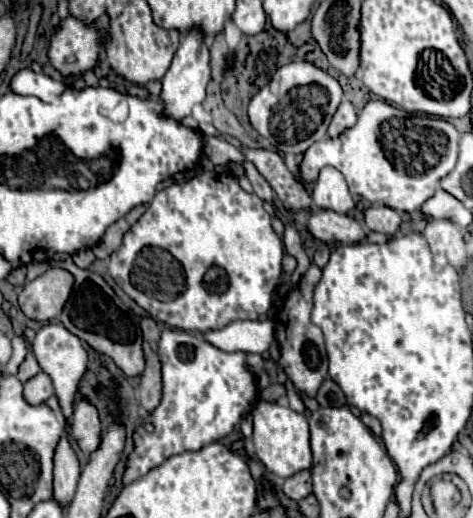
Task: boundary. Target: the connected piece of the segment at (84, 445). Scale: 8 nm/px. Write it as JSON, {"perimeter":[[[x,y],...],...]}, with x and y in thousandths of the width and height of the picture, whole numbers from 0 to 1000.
{"perimeter":[[[175,770],[159,786],[159,797],[150,809],[150,832],[154,832],[154,844],[163,847],[175,875],[188,878],[214,863],[218,820],[209,813],[205,790],[188,774]]]}

